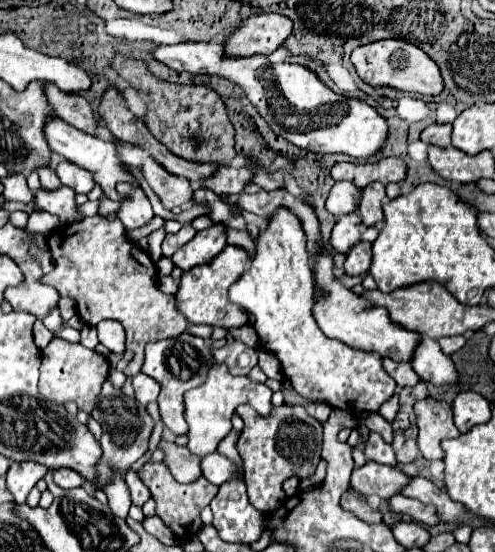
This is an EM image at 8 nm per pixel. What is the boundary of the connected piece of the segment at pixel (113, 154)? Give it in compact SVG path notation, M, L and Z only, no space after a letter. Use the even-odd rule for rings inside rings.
M51 117L47 121L47 127L45 127L45 137L47 137L47 143L49 147L61 155L65 161L69 163L75 163L77 167L81 169L87 169L91 175L93 175L93 181L103 189L103 195L111 201L123 201L125 195L119 195L117 193L117 185L119 183L129 183L129 185L137 185L139 179L133 177L127 169L127 165L123 163L123 159L119 157L119 151L115 147L115 143L107 143L99 137L89 137L87 133L81 133L79 129L73 129L69 123L65 123L63 119L59 117Z

